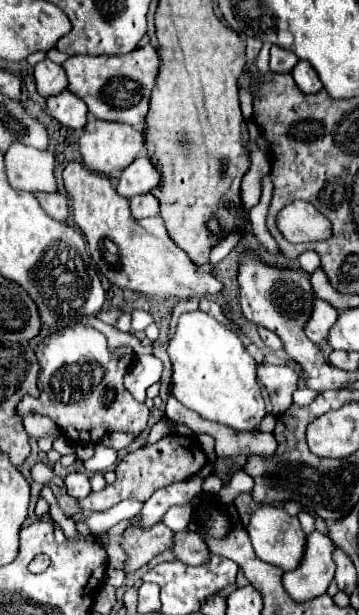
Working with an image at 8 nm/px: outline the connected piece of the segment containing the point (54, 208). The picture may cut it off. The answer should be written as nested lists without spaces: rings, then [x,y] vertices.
[[[34,193],[42,209],[56,221],[66,221],[70,217],[70,207],[64,195],[60,193]]]

